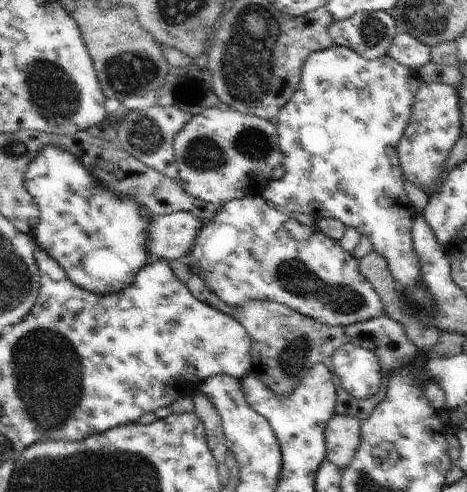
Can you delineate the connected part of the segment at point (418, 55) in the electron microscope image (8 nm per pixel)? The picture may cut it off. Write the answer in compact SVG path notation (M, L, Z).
M398 32L389 48L388 56L394 58L396 62L418 71L424 64L431 61L431 50L432 47L416 40L414 36Z

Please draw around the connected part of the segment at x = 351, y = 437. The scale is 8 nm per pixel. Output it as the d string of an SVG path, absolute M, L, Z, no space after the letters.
M334 414L324 431L325 455L332 464L342 470L352 462L360 446L360 426L356 417Z

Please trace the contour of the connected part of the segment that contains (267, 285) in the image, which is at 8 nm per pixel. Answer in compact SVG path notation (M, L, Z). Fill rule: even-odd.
M249 196L231 200L221 207L214 220L208 221L202 228L185 262L200 270L206 288L210 288L224 304L238 306L248 300L270 300L331 327L347 327L381 317L384 305L380 295L372 282L360 274L359 259L353 252L346 252L340 241L326 236L318 228L313 230L288 213L272 208L264 197Z

